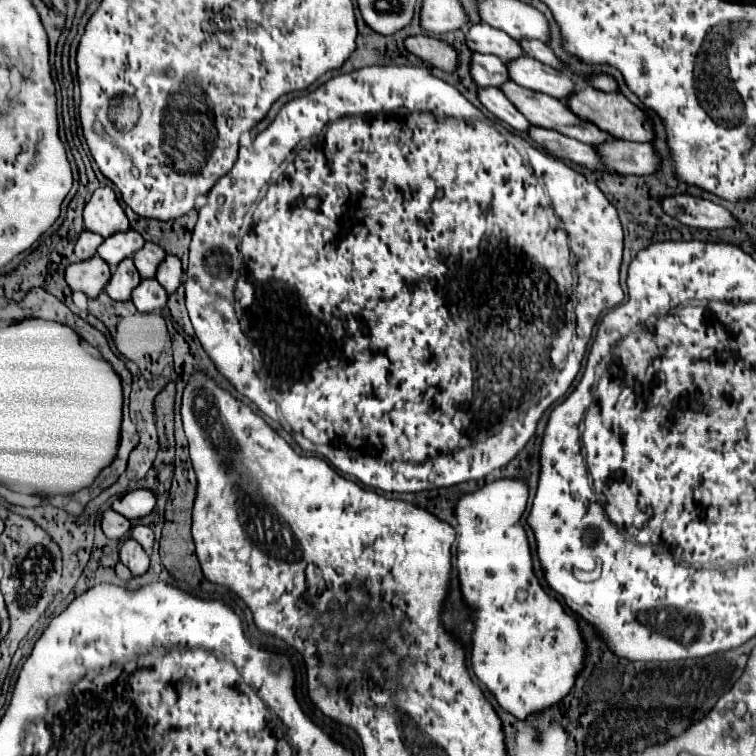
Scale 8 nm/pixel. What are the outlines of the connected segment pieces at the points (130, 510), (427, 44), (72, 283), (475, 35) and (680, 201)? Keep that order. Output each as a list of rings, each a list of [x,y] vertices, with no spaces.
[[[138,488],[130,490],[124,496],[116,498],[112,508],[120,512],[122,516],[128,516],[130,520],[138,520],[148,516],[156,506],[156,494],[150,488]]]
[[[410,36],[404,42],[406,50],[436,66],[442,72],[454,72],[458,68],[458,50],[434,36]]]
[[[92,256],[92,260],[76,262],[66,268],[68,286],[72,290],[84,292],[90,298],[96,298],[104,290],[110,276],[110,266],[100,256]]]
[[[474,24],[468,34],[466,34],[466,42],[470,46],[470,50],[480,52],[480,54],[494,54],[500,56],[506,64],[524,56],[522,46],[512,40],[506,32],[500,32],[488,24]]]
[[[676,194],[668,196],[662,202],[664,212],[668,212],[672,218],[680,220],[686,226],[696,228],[740,228],[740,222],[722,206],[704,200],[700,196],[690,194]]]

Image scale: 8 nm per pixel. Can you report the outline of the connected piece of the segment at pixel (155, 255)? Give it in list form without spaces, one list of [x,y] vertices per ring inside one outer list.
[[[146,242],[144,248],[140,252],[136,252],[134,264],[136,264],[136,268],[138,268],[142,278],[154,278],[160,262],[164,258],[166,258],[166,252],[160,246],[156,246],[152,242]]]

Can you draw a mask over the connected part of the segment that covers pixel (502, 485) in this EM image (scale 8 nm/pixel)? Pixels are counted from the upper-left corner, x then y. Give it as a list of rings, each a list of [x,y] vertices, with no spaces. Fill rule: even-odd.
[[[502,478],[482,486],[474,494],[466,494],[456,504],[456,520],[460,546],[457,547],[457,569],[464,602],[474,610],[472,630],[472,668],[474,674],[490,688],[498,704],[518,720],[550,708],[562,700],[584,666],[584,642],[580,638],[576,618],[568,616],[562,604],[542,592],[540,582],[532,576],[532,558],[528,539],[522,526],[528,499],[528,486],[522,480]]]

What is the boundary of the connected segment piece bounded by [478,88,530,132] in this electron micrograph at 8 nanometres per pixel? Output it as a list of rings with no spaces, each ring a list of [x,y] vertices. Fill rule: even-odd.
[[[480,88],[478,98],[494,116],[498,116],[502,122],[512,126],[514,130],[518,130],[518,132],[528,132],[530,130],[530,122],[516,110],[516,106],[504,96],[502,90],[498,90],[498,88]]]

